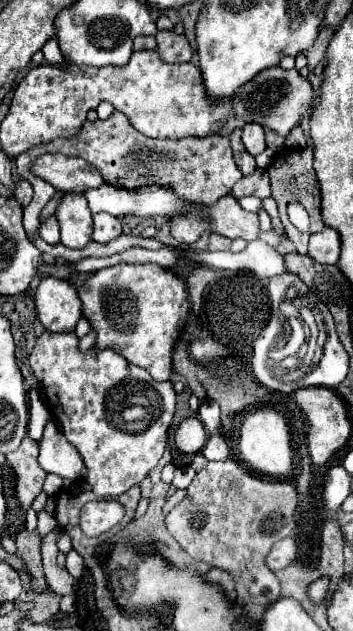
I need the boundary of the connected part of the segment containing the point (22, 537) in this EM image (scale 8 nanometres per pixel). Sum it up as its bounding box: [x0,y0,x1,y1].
[16,529,46,593]

